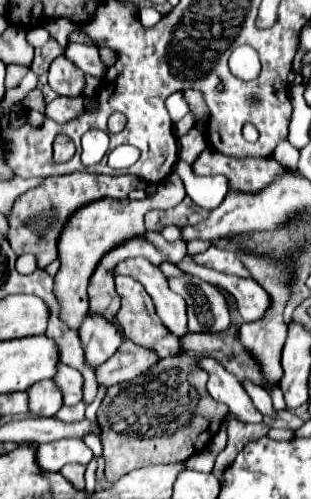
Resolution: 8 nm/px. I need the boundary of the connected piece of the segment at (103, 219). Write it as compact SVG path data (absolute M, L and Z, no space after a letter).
M176 172L170 174L170 178L164 178L158 184L158 192L152 198L144 198L144 200L118 200L118 198L98 198L94 202L84 204L82 208L78 208L68 222L62 228L62 234L58 238L58 260L60 260L60 270L54 276L54 296L60 304L60 318L66 326L78 330L82 324L82 318L88 312L88 282L98 266L98 262L112 252L114 248L122 246L124 242L132 240L132 238L146 238L150 244L156 246L158 252L162 252L172 264L178 264L188 252L186 252L186 242L176 240L176 242L166 242L162 236L148 236L146 228L144 228L144 214L152 208L174 208L176 204L180 204L186 196L182 178L176 176Z

